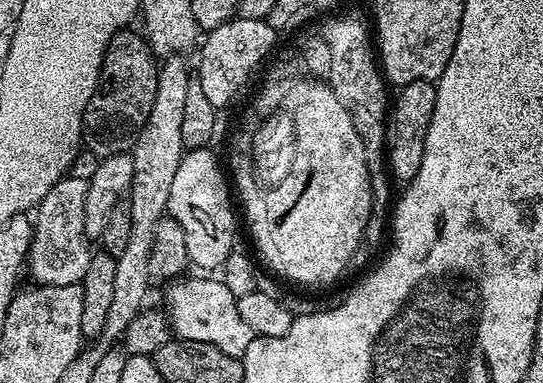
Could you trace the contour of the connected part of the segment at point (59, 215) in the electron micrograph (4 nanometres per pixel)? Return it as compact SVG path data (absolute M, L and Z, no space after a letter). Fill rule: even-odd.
M71 176L57 177L54 188L46 192L46 196L34 211L32 223L32 243L28 249L26 263L27 273L32 273L31 281L38 286L75 286L84 281L86 268L90 264L93 251L88 250L89 235L84 233L84 201L88 180L74 179Z

